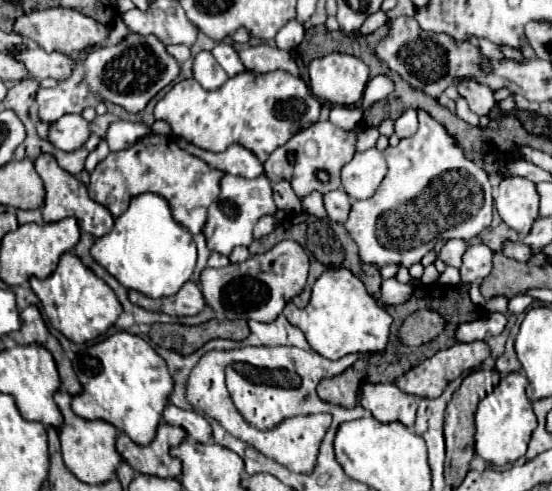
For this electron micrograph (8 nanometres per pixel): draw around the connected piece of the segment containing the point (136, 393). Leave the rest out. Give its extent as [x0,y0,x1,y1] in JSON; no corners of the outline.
[71,331,173,445]

